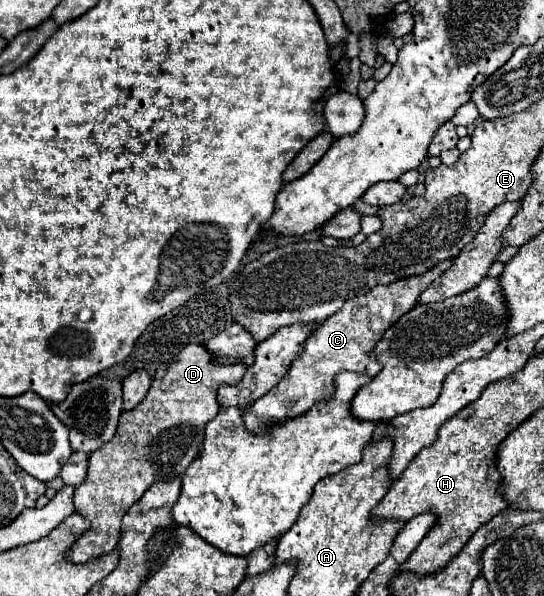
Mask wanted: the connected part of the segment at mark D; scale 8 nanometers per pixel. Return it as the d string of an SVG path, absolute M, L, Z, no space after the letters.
M203 344L185 346L183 352L177 356L177 360L167 362L165 366L157 368L157 374L153 376L153 382L151 382L147 396L139 402L137 408L125 410L121 414L113 440L107 442L105 446L101 446L97 452L89 454L87 476L85 476L83 484L75 486L73 502L75 502L75 510L81 512L83 518L87 518L91 522L91 526L67 550L67 554L65 554L67 560L87 562L93 556L109 554L117 548L121 518L145 494L145 490L149 490L155 482L173 480L177 476L183 476L187 466L195 460L197 452L201 450L205 424L219 412L217 388L221 384L237 384L243 378L245 368L247 368L245 364L219 364L219 362L215 362L213 356L203 348Z

